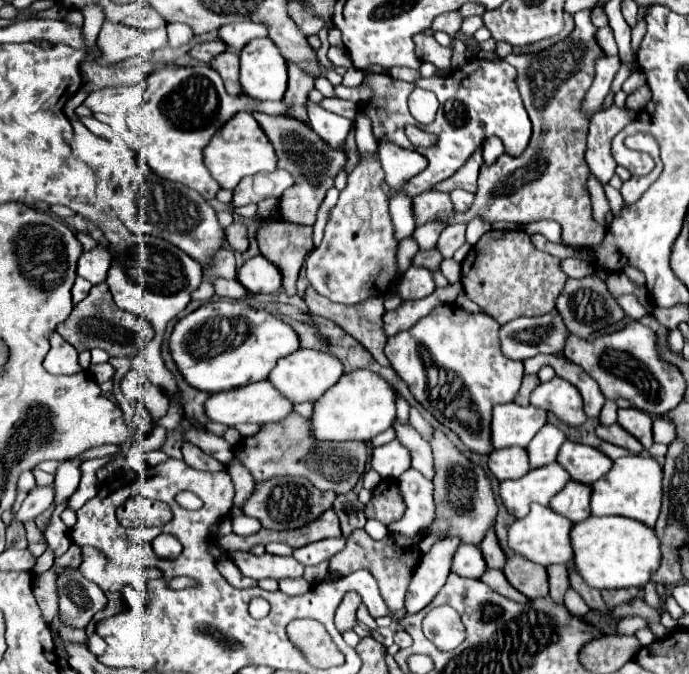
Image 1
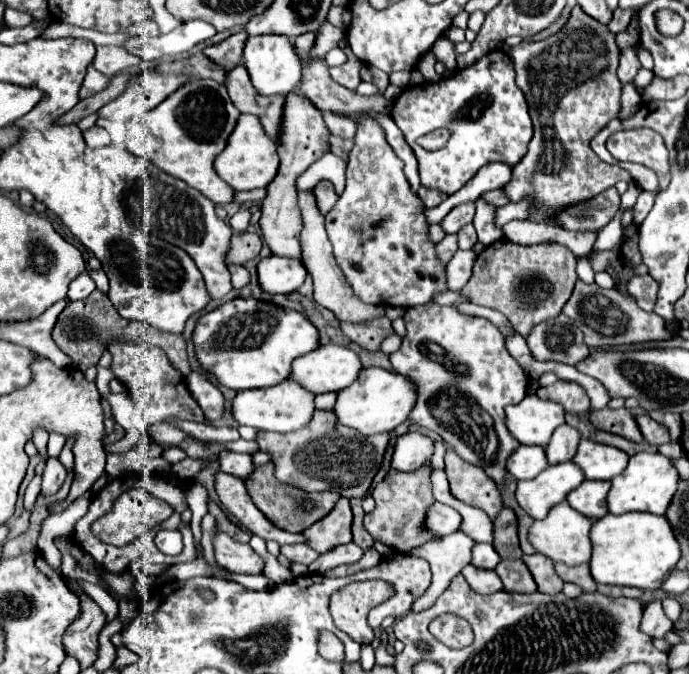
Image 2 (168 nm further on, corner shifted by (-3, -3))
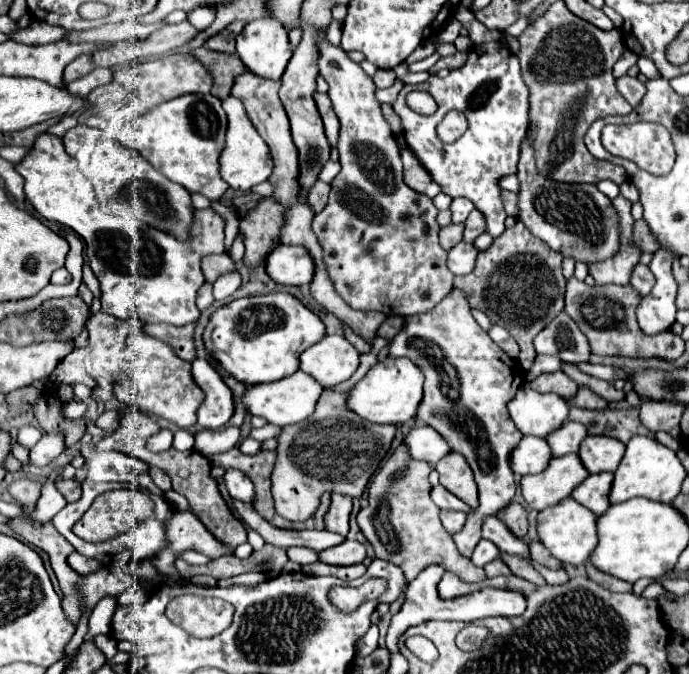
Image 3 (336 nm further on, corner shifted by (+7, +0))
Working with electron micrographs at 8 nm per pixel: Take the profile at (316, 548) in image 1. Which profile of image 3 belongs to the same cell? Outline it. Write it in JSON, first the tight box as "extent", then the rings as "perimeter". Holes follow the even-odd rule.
{"extent":[319,539,367,565],"perimeter":[[[345,539],[345,543],[339,543],[337,547],[329,547],[319,553],[319,561],[329,565],[353,565],[353,563],[361,563],[365,557],[367,557],[365,545],[349,539]]]}

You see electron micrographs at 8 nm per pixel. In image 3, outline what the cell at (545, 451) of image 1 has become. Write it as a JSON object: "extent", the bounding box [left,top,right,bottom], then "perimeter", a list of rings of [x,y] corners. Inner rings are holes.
{"extent":[547,421,587,457],"perimeter":[[[565,421],[565,427],[553,431],[553,435],[547,435],[547,443],[551,447],[553,457],[561,457],[567,453],[577,453],[581,439],[587,435],[585,427],[575,421]]]}

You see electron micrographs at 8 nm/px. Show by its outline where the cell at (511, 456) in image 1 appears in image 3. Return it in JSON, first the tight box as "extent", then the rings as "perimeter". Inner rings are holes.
{"extent":[511,437,551,475],"perimeter":[[[523,437],[521,443],[511,453],[511,469],[513,473],[519,473],[519,475],[539,473],[547,467],[549,459],[551,459],[551,453],[545,439]]]}

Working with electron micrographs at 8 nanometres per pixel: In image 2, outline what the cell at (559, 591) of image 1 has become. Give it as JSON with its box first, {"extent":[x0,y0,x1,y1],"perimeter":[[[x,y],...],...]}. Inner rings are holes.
{"extent":[521,554,563,594],"perimeter":[[[531,554],[531,556],[523,556],[521,558],[525,562],[525,566],[529,568],[537,590],[543,594],[557,594],[563,588],[563,580],[555,574],[553,570],[553,560],[547,560],[547,556],[543,554]]]}

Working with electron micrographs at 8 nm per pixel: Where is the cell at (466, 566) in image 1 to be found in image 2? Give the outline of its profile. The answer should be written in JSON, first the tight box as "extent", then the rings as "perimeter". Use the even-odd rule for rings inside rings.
{"extent":[471,544,501,570],"perimeter":[[[475,544],[471,562],[473,562],[473,566],[481,566],[481,568],[491,570],[501,562],[501,556],[493,548],[493,544]]]}

